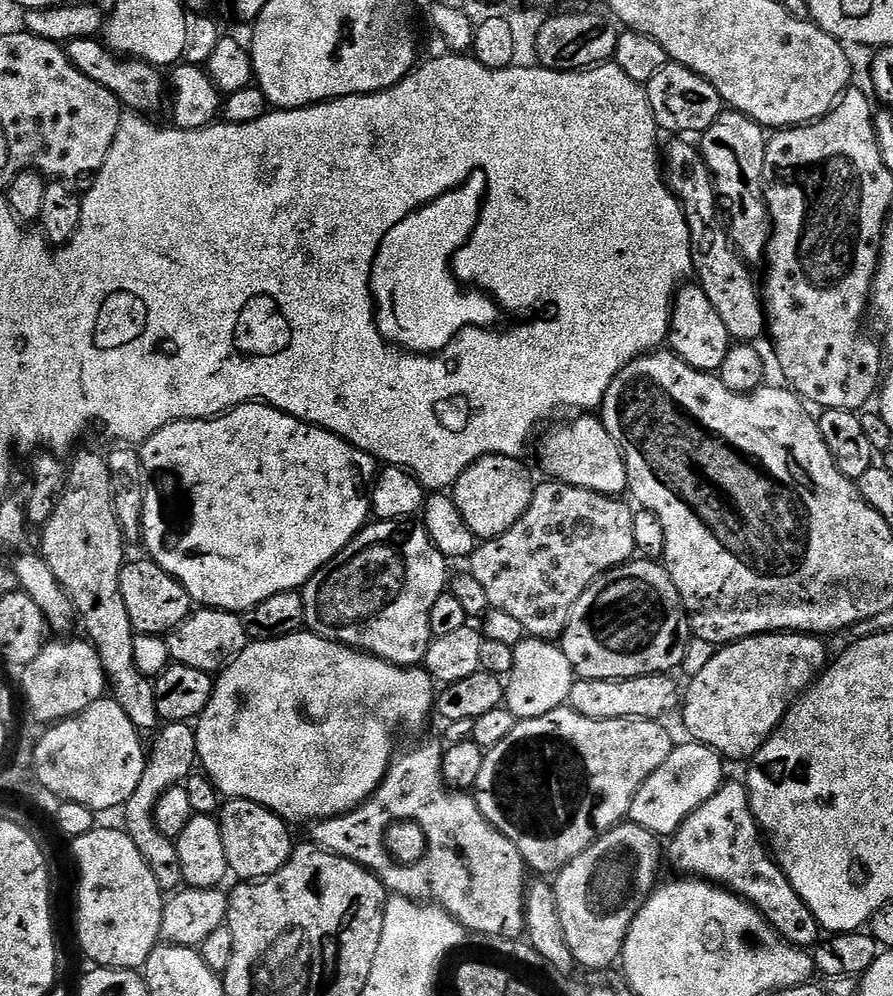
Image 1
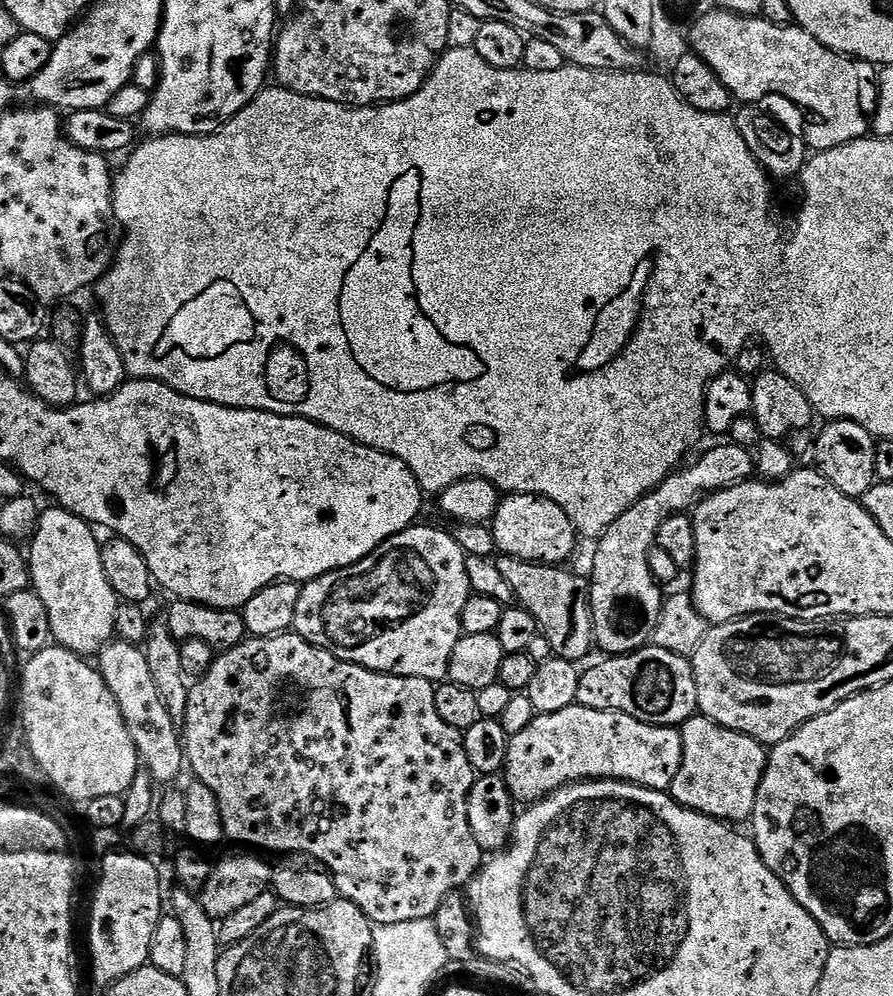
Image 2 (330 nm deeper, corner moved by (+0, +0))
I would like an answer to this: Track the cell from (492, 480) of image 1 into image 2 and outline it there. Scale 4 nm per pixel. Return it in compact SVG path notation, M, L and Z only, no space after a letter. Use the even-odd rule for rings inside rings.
M525 492L508 494L499 501L490 521L496 552L519 560L535 560L560 566L576 548L577 525L566 518L566 510L545 496L531 496Z

